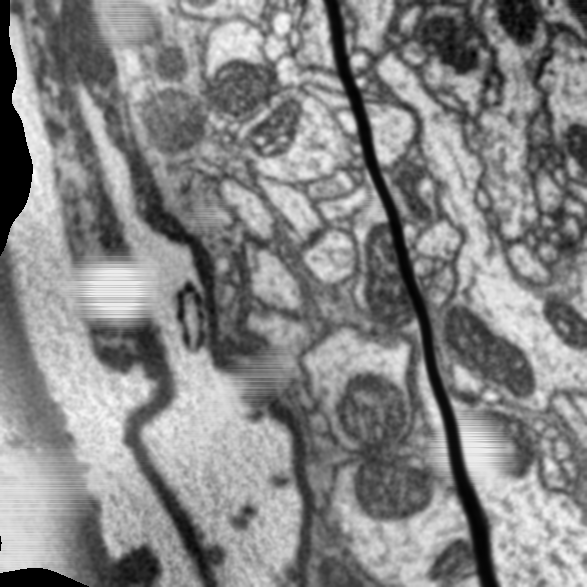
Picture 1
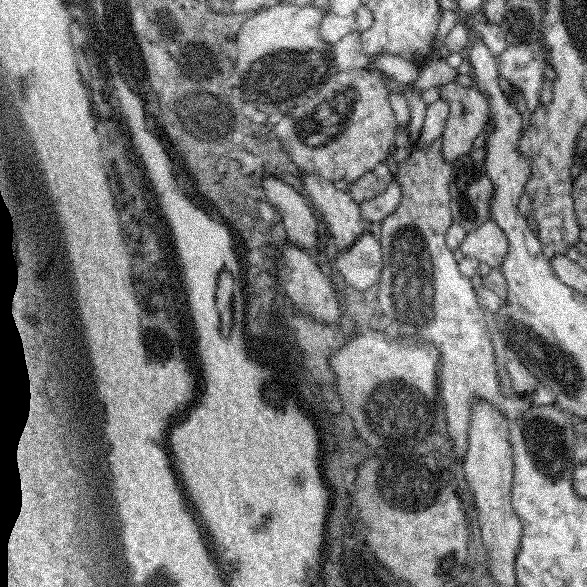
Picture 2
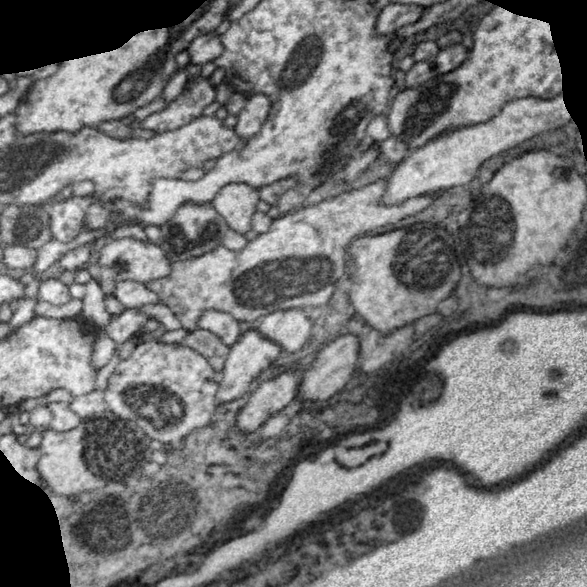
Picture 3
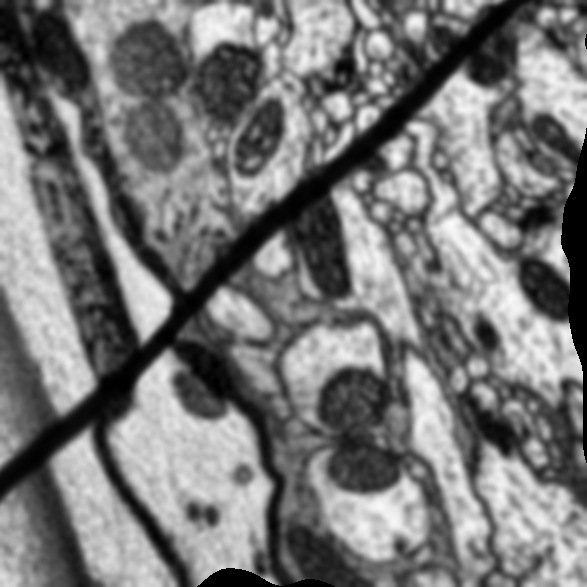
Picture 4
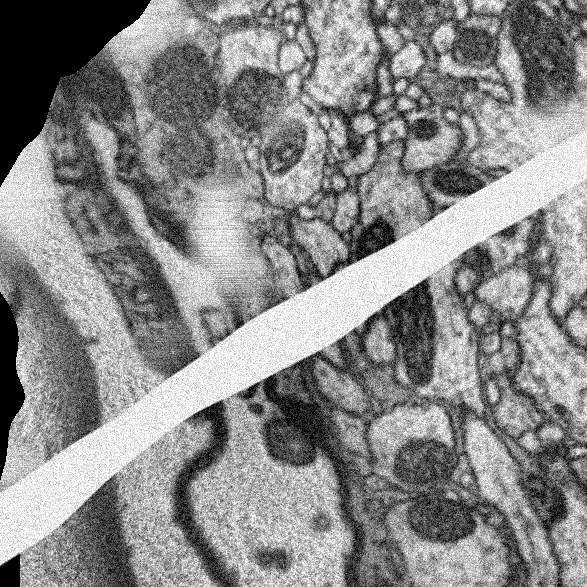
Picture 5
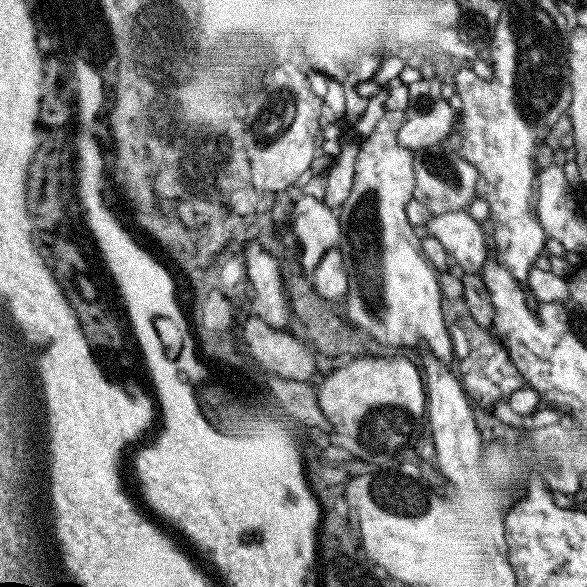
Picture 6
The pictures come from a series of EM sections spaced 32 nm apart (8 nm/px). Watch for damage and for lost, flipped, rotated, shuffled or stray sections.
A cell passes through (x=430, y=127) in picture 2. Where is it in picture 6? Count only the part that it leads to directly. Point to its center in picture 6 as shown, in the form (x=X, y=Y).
(x=397, y=97)

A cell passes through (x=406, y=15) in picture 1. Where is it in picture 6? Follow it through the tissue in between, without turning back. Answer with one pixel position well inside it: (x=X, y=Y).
(x=447, y=11)

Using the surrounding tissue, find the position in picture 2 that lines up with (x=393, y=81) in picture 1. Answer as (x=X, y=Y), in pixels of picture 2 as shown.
(x=478, y=64)

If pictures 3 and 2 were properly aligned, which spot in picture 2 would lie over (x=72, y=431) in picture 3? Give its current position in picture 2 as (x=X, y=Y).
(x=320, y=36)

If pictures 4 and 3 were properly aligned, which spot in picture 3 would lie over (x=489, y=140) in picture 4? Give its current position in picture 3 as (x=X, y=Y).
(x=157, y=137)

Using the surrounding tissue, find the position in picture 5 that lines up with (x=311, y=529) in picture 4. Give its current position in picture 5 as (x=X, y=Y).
(x=392, y=582)

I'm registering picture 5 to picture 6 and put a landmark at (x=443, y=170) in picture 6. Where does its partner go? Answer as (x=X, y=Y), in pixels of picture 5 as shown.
(x=467, y=186)

